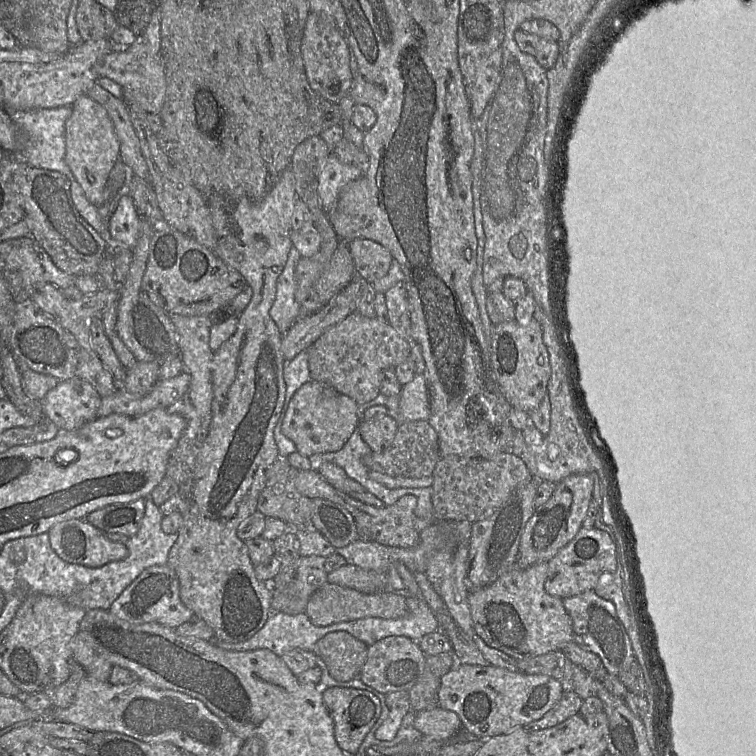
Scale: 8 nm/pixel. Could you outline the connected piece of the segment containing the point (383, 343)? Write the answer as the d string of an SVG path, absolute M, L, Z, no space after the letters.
M353 312L326 330L308 349L311 380L332 386L358 405L374 400L381 392L383 373L405 362L412 342L403 338L387 321Z

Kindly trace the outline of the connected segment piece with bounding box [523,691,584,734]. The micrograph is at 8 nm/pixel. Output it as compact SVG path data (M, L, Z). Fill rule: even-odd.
M563 691L561 699L541 719L523 726L529 734L536 730L551 728L580 713L583 699L574 691Z

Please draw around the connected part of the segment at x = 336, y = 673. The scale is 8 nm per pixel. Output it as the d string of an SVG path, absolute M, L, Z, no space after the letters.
M334 631L316 642L313 653L323 660L332 678L346 682L359 677L368 646L346 631Z

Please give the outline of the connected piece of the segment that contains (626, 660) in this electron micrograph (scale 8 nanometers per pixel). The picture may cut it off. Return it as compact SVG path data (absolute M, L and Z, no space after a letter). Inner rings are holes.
M588 590L576 596L564 598L563 604L573 621L574 642L597 654L603 662L606 673L618 676L622 669L626 669L636 660L629 635L612 601L601 598L594 590Z

